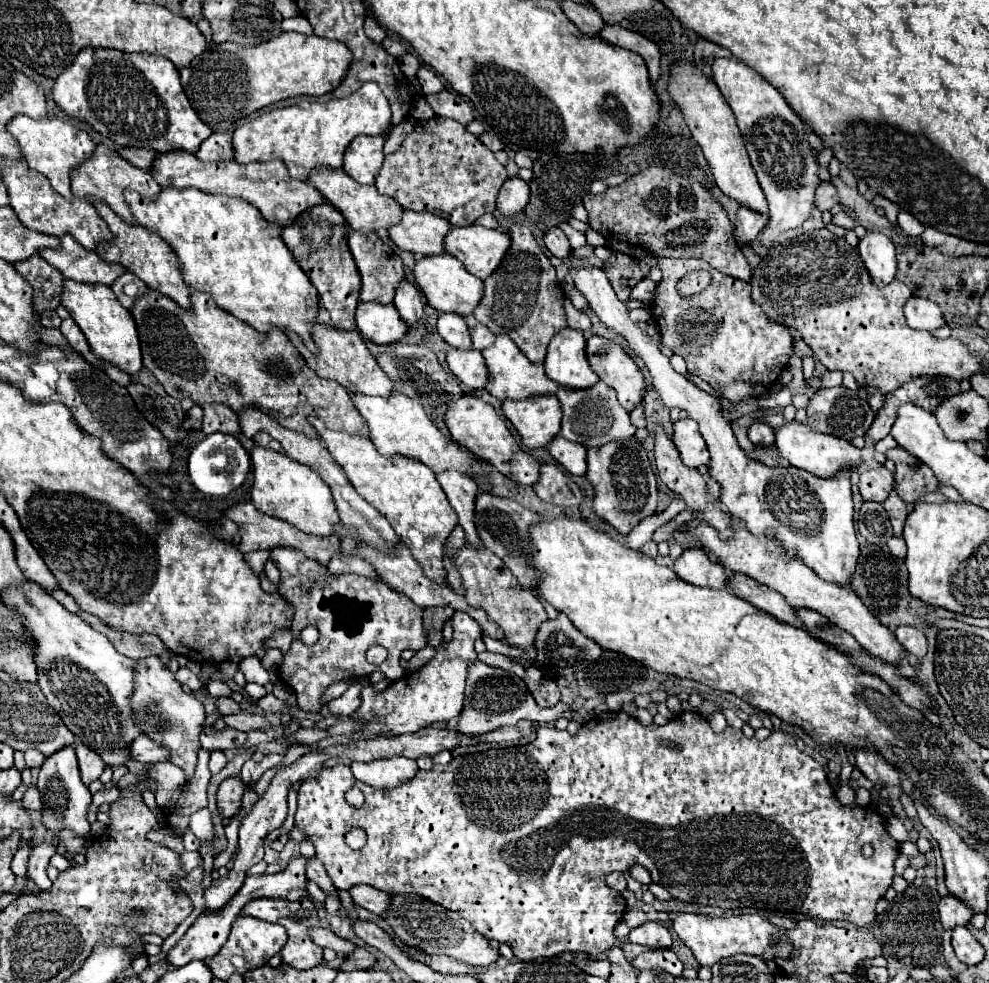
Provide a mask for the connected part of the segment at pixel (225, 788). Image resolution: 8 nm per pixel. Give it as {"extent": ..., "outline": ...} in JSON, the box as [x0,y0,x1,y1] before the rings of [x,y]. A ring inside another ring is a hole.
{"extent":[217,776,247,818],"outline":[[[231,776],[221,782],[219,792],[217,792],[217,806],[219,806],[219,814],[223,818],[233,818],[237,814],[245,788],[247,786],[241,780],[241,776]]]}

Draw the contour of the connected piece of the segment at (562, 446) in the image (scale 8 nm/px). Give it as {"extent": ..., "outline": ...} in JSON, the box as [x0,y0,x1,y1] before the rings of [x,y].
{"extent":[549,436,587,476],"outline":[[[557,436],[551,440],[549,448],[551,456],[569,472],[575,476],[583,476],[587,472],[587,450],[575,442],[565,440],[563,436]]]}

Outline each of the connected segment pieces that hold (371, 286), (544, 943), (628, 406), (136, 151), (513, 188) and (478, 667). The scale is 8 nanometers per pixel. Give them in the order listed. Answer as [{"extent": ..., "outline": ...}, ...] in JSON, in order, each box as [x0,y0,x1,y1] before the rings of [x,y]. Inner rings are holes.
[{"extent":[349,232,403,304],"outline":[[[351,232],[349,234],[349,248],[353,252],[355,264],[361,274],[361,302],[379,302],[379,304],[391,304],[395,286],[403,280],[403,264],[397,252],[391,250],[377,234],[361,234],[361,232]]]},{"extent":[295,710,899,960],"outline":[[[619,710],[619,712],[601,712],[601,714],[593,716],[589,722],[585,722],[585,724],[581,726],[581,730],[577,732],[577,736],[571,736],[567,730],[557,730],[557,728],[539,726],[539,728],[537,728],[537,738],[535,738],[533,742],[529,742],[529,746],[523,744],[523,746],[509,746],[509,748],[491,748],[491,750],[485,750],[485,752],[475,752],[475,756],[473,756],[473,754],[457,756],[457,758],[453,758],[447,766],[437,764],[437,766],[435,766],[433,770],[429,770],[429,772],[427,772],[427,770],[419,770],[417,776],[415,776],[413,780],[409,780],[407,784],[401,784],[401,786],[397,786],[397,788],[391,788],[391,790],[375,790],[375,788],[371,788],[371,786],[367,786],[367,784],[361,784],[361,782],[351,774],[351,768],[349,768],[347,764],[337,764],[337,766],[333,766],[333,768],[323,768],[321,774],[317,774],[315,778],[309,778],[309,780],[305,780],[305,782],[301,784],[301,788],[299,788],[299,806],[297,806],[297,814],[295,814],[295,826],[297,826],[297,828],[307,836],[307,840],[315,846],[315,858],[319,858],[319,860],[323,862],[323,866],[325,866],[325,870],[327,870],[327,874],[329,874],[329,878],[333,880],[333,884],[335,884],[337,890],[351,890],[351,888],[357,886],[357,884],[369,884],[369,886],[373,886],[373,888],[377,888],[377,890],[383,890],[383,892],[389,892],[389,894],[419,894],[419,896],[427,898],[429,902],[441,904],[441,906],[447,908],[447,910],[457,910],[457,912],[461,912],[461,914],[465,916],[465,920],[469,920],[469,922],[473,924],[473,928],[475,928],[479,934],[483,934],[487,940],[497,940],[497,942],[509,944],[519,960],[547,958],[547,956],[557,956],[557,954],[561,954],[561,952],[585,952],[585,954],[597,956],[597,954],[603,954],[603,952],[607,952],[609,948],[613,948],[613,944],[615,944],[613,928],[617,926],[617,922],[622,920],[626,912],[627,904],[621,894],[613,892],[613,890],[605,884],[605,876],[611,874],[611,872],[627,872],[627,870],[629,870],[631,866],[635,866],[635,864],[641,864],[643,868],[647,868],[649,874],[653,876],[653,882],[655,882],[655,884],[665,886],[665,888],[671,892],[673,898],[683,900],[683,902],[697,902],[697,904],[707,904],[707,906],[719,906],[719,908],[723,908],[723,910],[757,908],[757,910],[769,910],[769,912],[807,914],[807,916],[817,916],[817,918],[821,918],[821,920],[845,920],[845,922],[851,922],[851,924],[855,924],[855,926],[865,928],[865,926],[869,926],[869,924],[875,920],[875,904],[877,904],[877,900],[885,894],[885,890],[887,890],[887,888],[891,886],[891,882],[893,882],[893,876],[895,876],[895,874],[893,874],[893,862],[895,862],[895,858],[897,858],[897,854],[899,854],[899,852],[897,852],[897,842],[895,842],[895,840],[887,834],[887,830],[885,830],[885,820],[883,820],[883,816],[881,816],[879,812],[871,810],[871,808],[865,810],[865,808],[845,808],[845,806],[841,806],[841,804],[837,802],[837,798],[835,798],[835,792],[833,792],[833,788],[831,788],[831,784],[829,784],[829,780],[827,780],[827,774],[825,774],[823,766],[821,766],[817,760],[813,760],[811,756],[803,754],[803,752],[795,746],[795,740],[793,740],[789,734],[785,734],[785,732],[773,732],[769,738],[759,741],[755,740],[755,738],[743,736],[741,730],[735,730],[735,728],[731,728],[731,726],[727,726],[721,734],[715,734],[715,732],[711,730],[709,722],[707,722],[699,712],[681,712],[681,714],[677,714],[673,720],[669,720],[665,726],[657,726],[657,724],[643,726],[643,724],[639,724],[633,716],[629,716],[629,714],[621,712],[621,710]],[[665,742],[677,742],[681,748],[679,748],[679,750],[667,748]],[[353,786],[361,788],[361,792],[365,794],[365,806],[363,806],[363,808],[353,808],[353,806],[349,806],[349,804],[345,802],[345,792],[347,792],[349,788],[353,788]],[[353,828],[361,828],[361,830],[365,830],[365,834],[367,834],[367,844],[365,844],[361,850],[351,850],[351,848],[345,844],[345,834],[347,834],[349,830],[353,830]],[[867,842],[871,842],[873,848],[875,848],[875,852],[873,852],[871,858],[865,858],[865,856],[861,854],[861,848],[863,848],[863,844],[867,844]]]},{"extent":[587,336,645,412],"outline":[[[589,336],[587,360],[595,374],[617,392],[617,398],[625,410],[631,412],[643,402],[645,378],[621,346],[601,336]]]},{"extent":[119,148,157,170],"outline":[[[121,148],[119,154],[123,154],[123,158],[127,158],[127,162],[131,162],[133,166],[139,166],[143,170],[149,170],[151,162],[157,156],[153,150],[143,150],[143,148]]]},{"extent":[497,178,529,218],"outline":[[[509,178],[503,188],[499,190],[499,196],[497,196],[497,210],[511,218],[511,216],[517,216],[519,212],[525,210],[529,202],[529,184],[521,178]]]},{"extent":[457,662,567,734],"outline":[[[473,662],[469,666],[469,678],[467,678],[467,690],[465,690],[465,706],[461,712],[461,720],[457,724],[457,730],[463,734],[485,734],[491,730],[497,730],[501,726],[515,726],[519,720],[529,720],[535,724],[547,724],[553,722],[563,714],[567,706],[559,702],[559,708],[539,708],[533,700],[531,692],[527,690],[525,682],[505,670],[487,666],[483,662]]]}]

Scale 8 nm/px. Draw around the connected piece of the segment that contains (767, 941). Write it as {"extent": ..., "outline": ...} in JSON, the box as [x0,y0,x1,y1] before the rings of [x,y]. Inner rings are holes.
{"extent":[673,914,791,966],"outline":[[[677,914],[673,922],[673,930],[685,942],[697,962],[701,966],[713,966],[715,962],[735,956],[735,954],[751,954],[765,962],[771,962],[775,958],[789,958],[791,956],[791,940],[783,930],[779,930],[775,924],[771,924],[767,918],[759,914],[743,914],[743,916],[701,916],[701,914]],[[777,942],[777,948],[773,944]]]}

